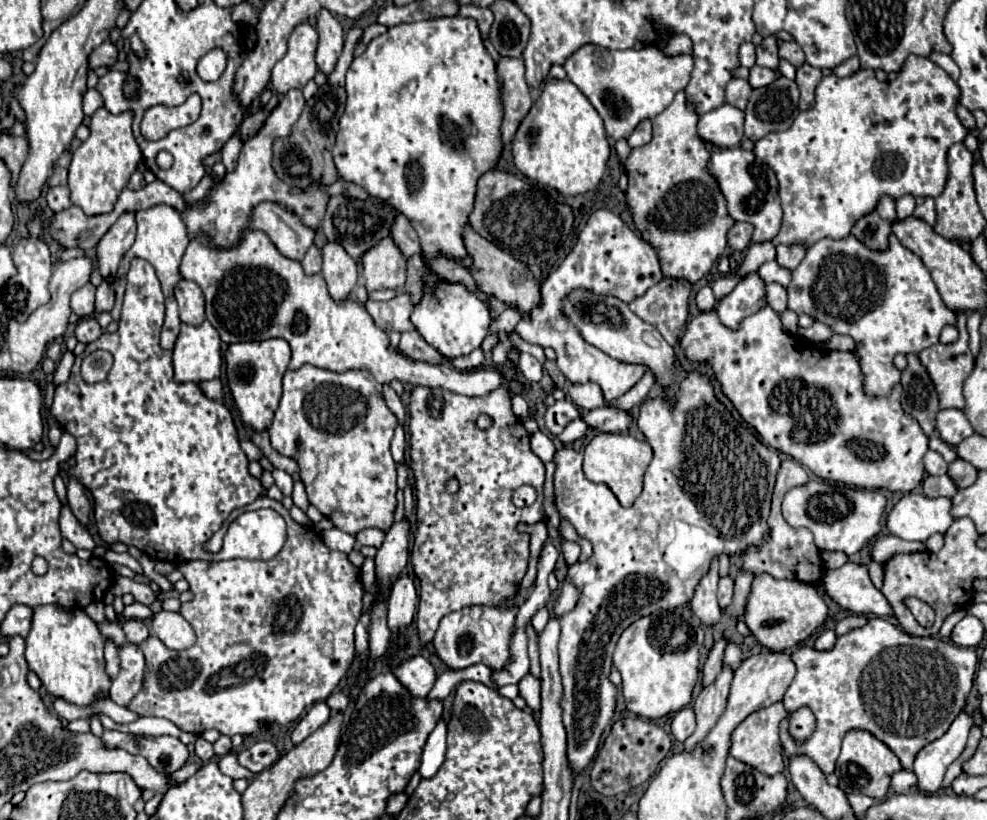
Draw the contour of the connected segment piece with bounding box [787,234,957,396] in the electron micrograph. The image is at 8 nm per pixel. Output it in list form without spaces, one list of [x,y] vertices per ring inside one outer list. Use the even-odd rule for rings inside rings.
[[[853,234],[841,240],[823,238],[809,246],[803,262],[793,270],[793,280],[787,286],[789,310],[813,316],[817,322],[827,324],[835,334],[847,334],[855,340],[855,356],[863,370],[863,390],[869,396],[889,396],[891,388],[899,382],[897,368],[893,366],[895,354],[913,354],[939,342],[941,328],[957,324],[957,314],[941,302],[935,282],[925,268],[923,260],[899,244],[891,234],[885,250],[871,250]]]

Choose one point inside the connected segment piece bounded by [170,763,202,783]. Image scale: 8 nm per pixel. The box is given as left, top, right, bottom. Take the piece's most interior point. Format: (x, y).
(187, 770)

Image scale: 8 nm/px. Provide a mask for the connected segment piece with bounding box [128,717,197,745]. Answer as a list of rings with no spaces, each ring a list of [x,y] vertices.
[[[141,717],[128,724],[128,733],[137,736],[170,735],[179,738],[185,745],[195,743],[197,735],[181,731],[172,722],[156,717]]]

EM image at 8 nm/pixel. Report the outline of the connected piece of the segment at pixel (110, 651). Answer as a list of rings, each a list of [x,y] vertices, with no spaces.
[[[105,638],[105,662],[107,662],[107,674],[115,678],[119,674],[121,660],[119,660],[119,648],[111,638]]]

